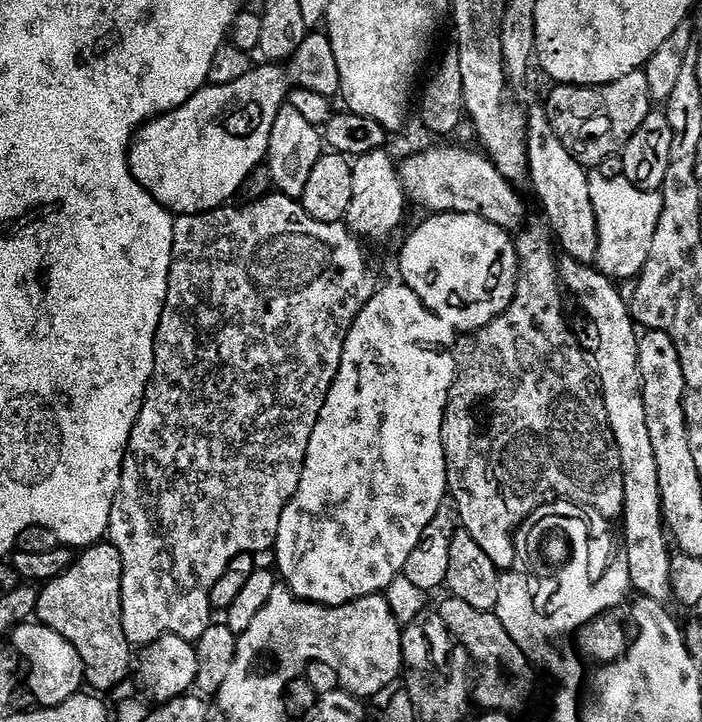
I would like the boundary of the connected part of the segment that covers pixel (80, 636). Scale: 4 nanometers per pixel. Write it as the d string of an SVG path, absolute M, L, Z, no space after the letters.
M101 542L83 549L72 565L58 578L47 581L39 593L35 619L70 642L84 666L89 689L105 694L130 676L134 652L122 630L122 554L116 547Z

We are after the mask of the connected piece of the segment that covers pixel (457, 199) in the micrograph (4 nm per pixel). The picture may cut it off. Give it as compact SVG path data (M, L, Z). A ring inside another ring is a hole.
M428 148L425 152L416 152L408 156L399 165L400 181L404 183L404 190L409 201L421 204L432 214L442 212L457 212L458 214L478 214L486 218L486 222L494 222L505 230L520 230L525 227L524 200L515 192L511 181L496 169L487 155L467 152L464 148Z

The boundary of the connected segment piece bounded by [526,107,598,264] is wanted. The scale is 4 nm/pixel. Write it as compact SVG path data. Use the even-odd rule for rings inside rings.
M543 107L534 109L532 113L529 111L526 119L528 176L545 214L548 215L547 223L567 259L577 260L580 264L592 264L598 254L598 226L594 202L590 202L589 173L585 165L578 163L570 154L570 150L562 146L562 141L559 140L558 134L554 134L554 126L550 126L550 118Z

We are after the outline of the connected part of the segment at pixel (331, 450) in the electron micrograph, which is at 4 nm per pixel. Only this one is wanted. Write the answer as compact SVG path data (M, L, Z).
M403 282L388 284L385 288L384 285L377 287L370 302L366 302L366 306L358 314L344 343L338 374L330 386L330 394L314 426L314 434L310 434L310 446L306 450L306 462L302 470L302 478L298 482L298 490L286 506L286 510L282 510L282 522L278 522L278 538L274 545L277 564L275 567L278 569L279 579L298 599L308 600L311 604L324 604L328 608L337 608L363 596L383 593L390 586L390 582L394 582L394 578L403 573L406 558L410 558L414 546L418 546L422 538L422 530L430 526L434 514L438 514L442 502L449 495L448 467L442 446L442 422L452 384L456 381L454 349L457 343L458 336L454 329L446 322L442 322L442 318L434 315L420 301L418 294L414 294L414 290L410 290Z

